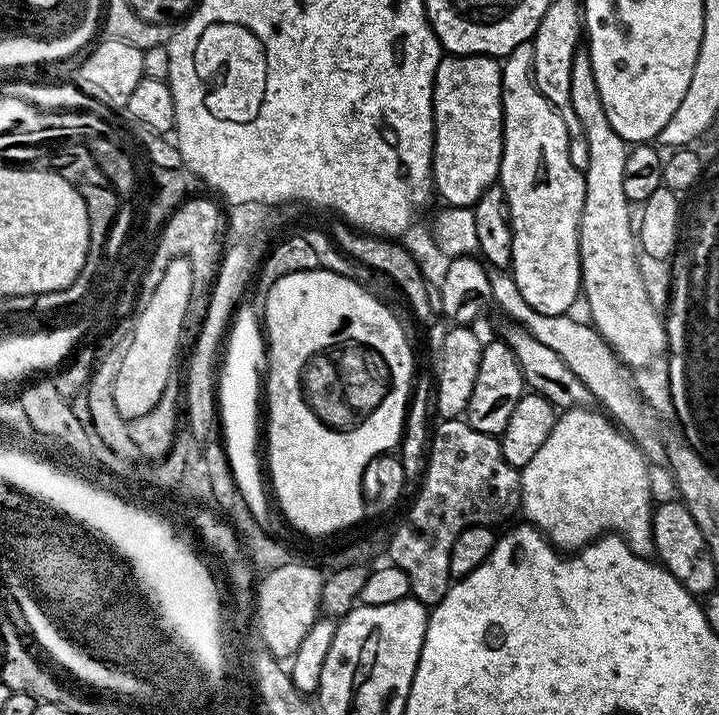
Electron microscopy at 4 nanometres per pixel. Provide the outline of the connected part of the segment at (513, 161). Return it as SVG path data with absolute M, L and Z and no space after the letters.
M531 43L519 44L510 55L503 57L502 110L504 111L504 149L498 183L504 189L512 219L512 263L510 271L522 298L538 314L563 316L571 313L572 303L582 292L580 283L580 219L586 186L584 173L570 162L570 146L566 122L556 112L556 107L538 90L532 79L534 50Z

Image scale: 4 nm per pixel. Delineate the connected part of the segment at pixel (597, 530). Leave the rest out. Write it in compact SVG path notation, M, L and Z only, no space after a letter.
M591 407L587 408L570 408L561 411L556 418L556 424L550 430L550 436L546 438L546 442L542 442L542 446L538 449L538 454L534 454L534 458L530 458L530 462L526 462L524 468L519 469L520 473L520 506L519 511L524 512L523 519L532 527L540 529L547 536L552 545L560 550L579 550L585 544L591 544L593 540L600 539L605 534L615 534L623 536L627 540L628 545L635 550L640 556L648 556L653 551L652 542L652 510L654 507L654 499L652 500L652 480L648 477L649 461L643 452L636 447L635 441L629 438L603 411L596 410L592 412Z

